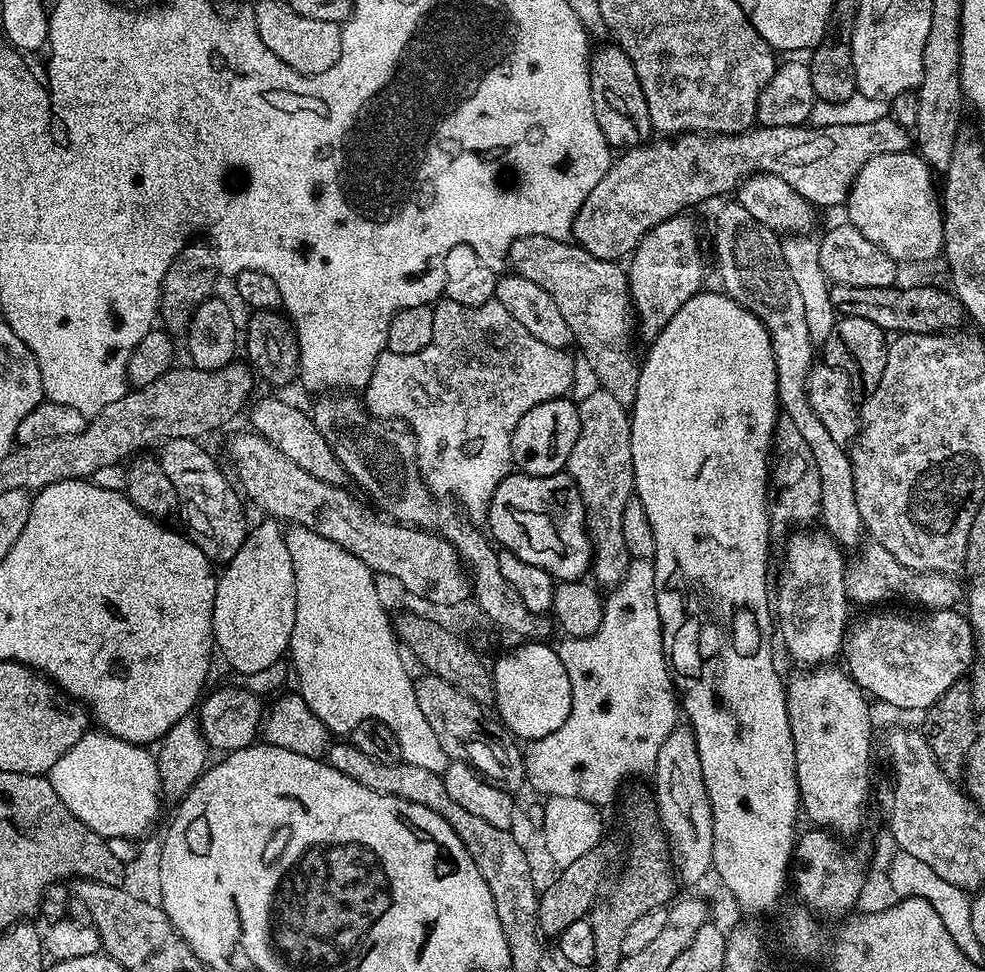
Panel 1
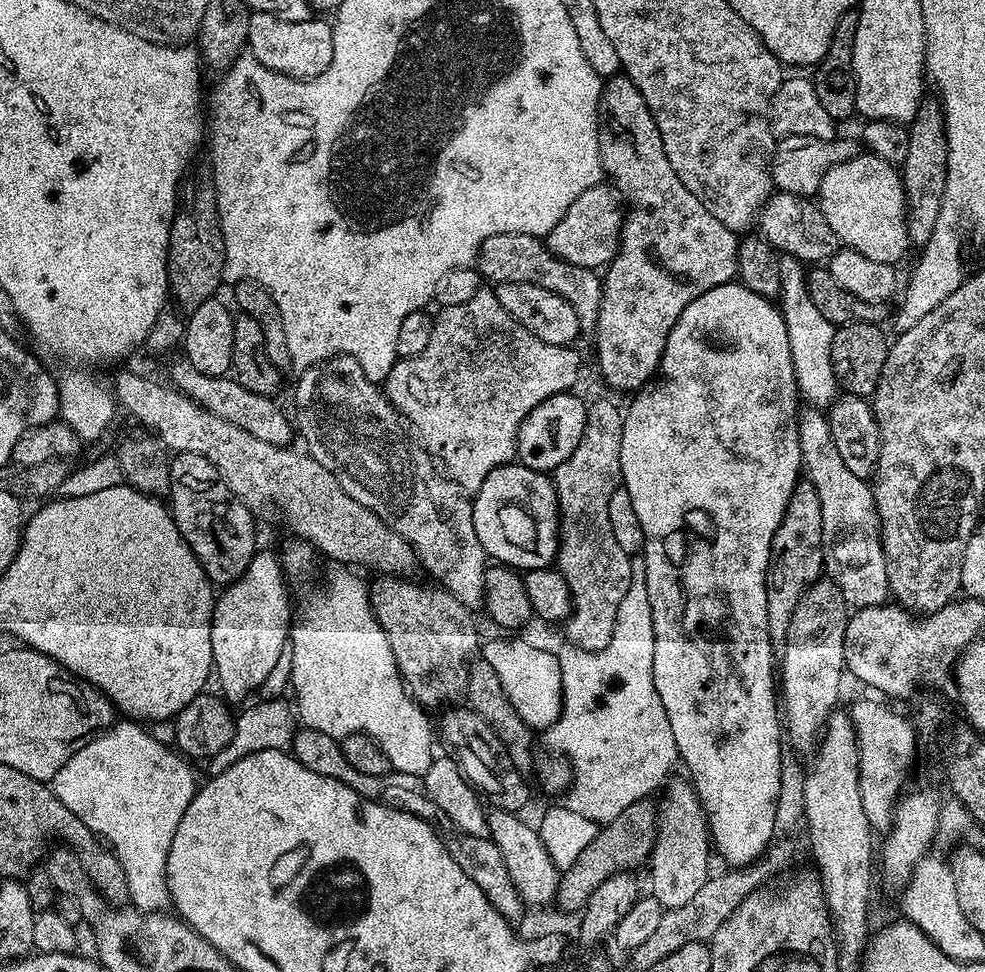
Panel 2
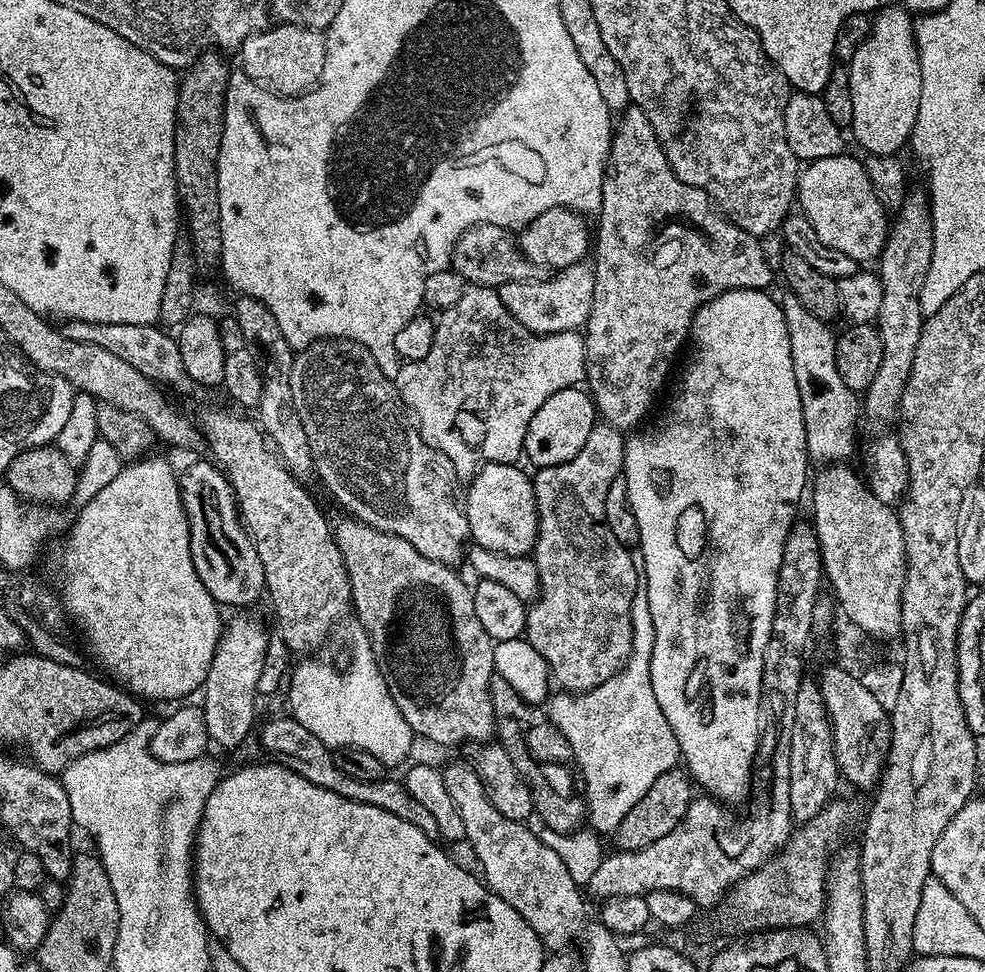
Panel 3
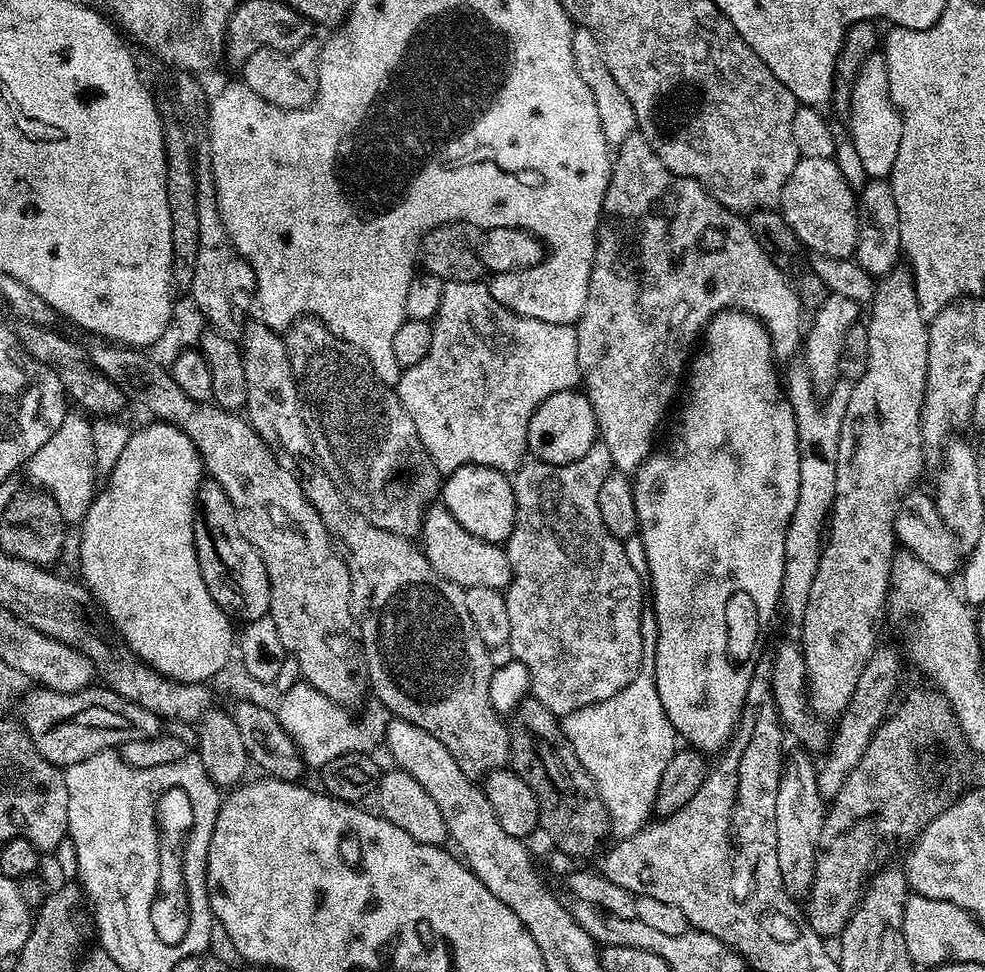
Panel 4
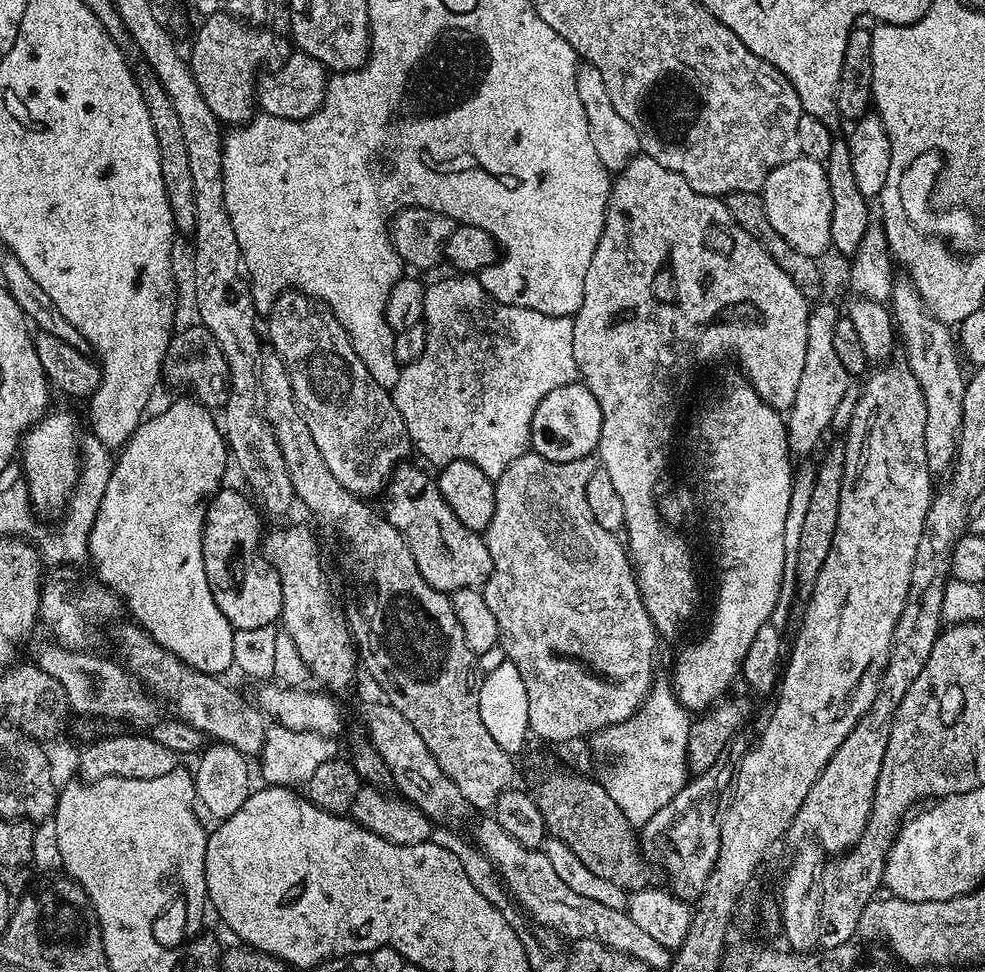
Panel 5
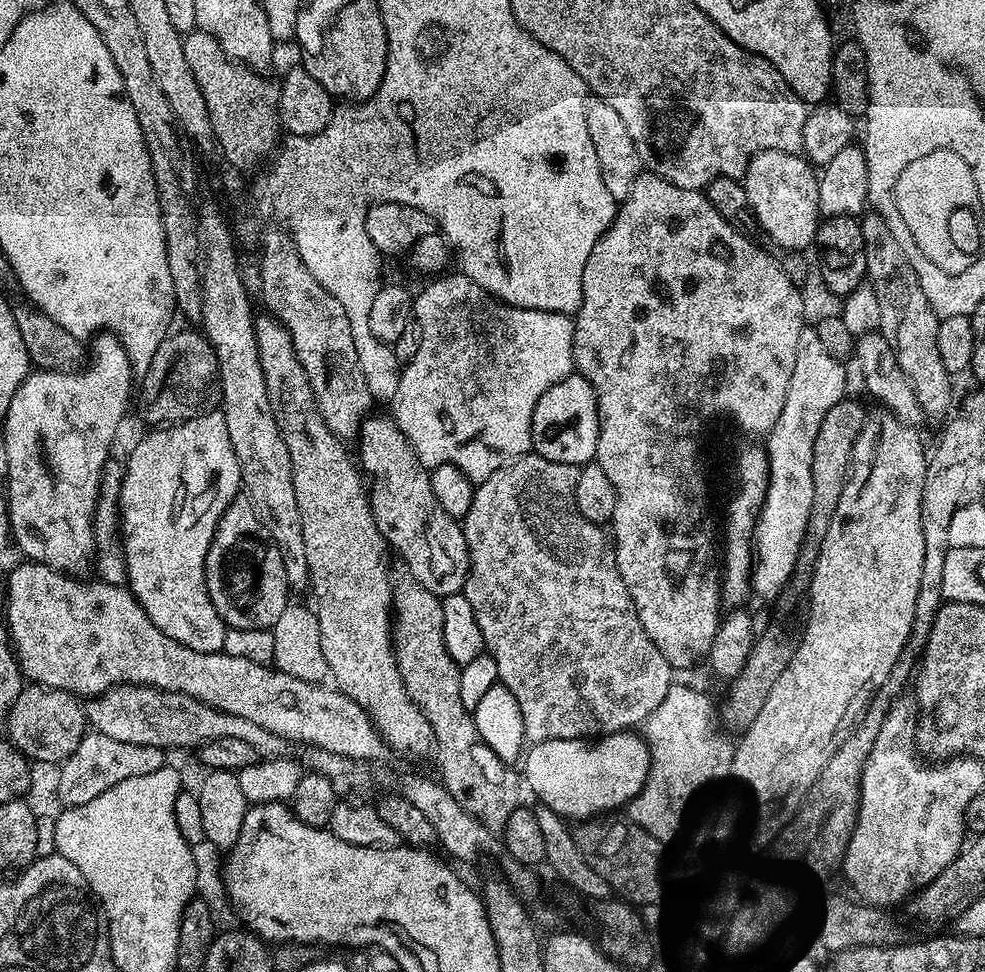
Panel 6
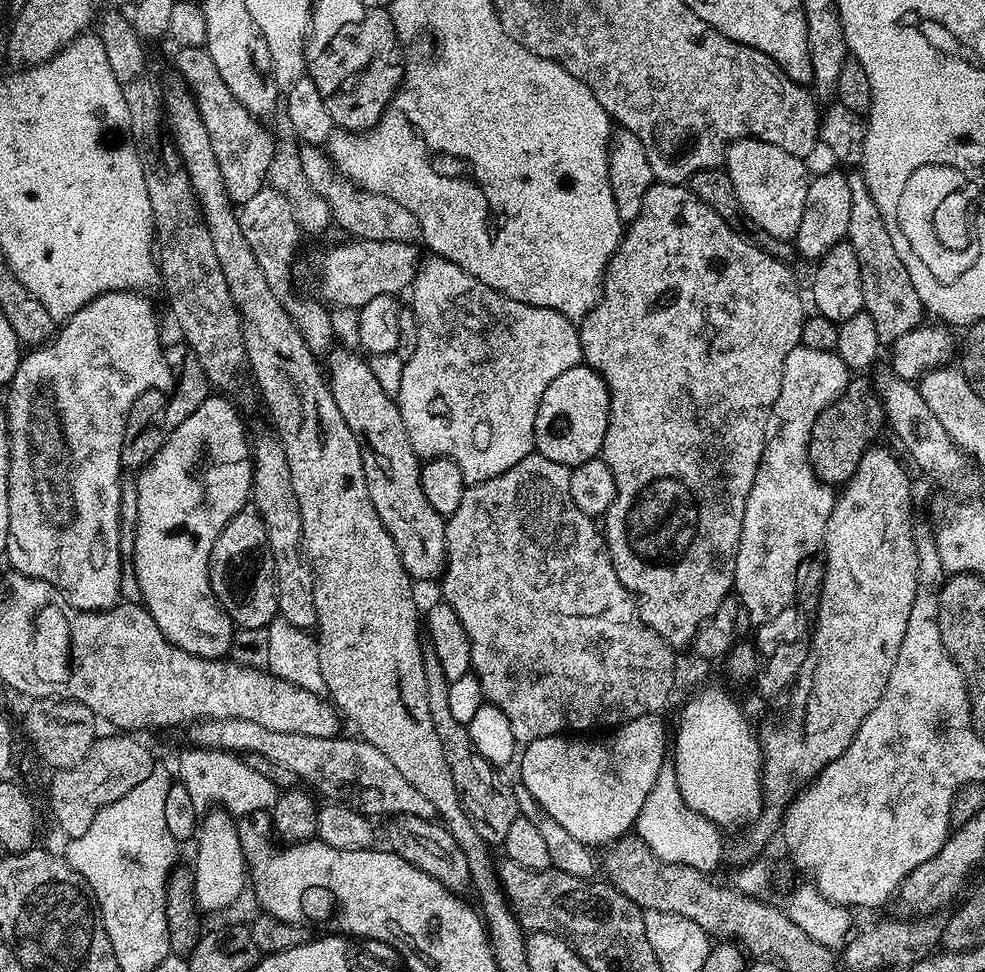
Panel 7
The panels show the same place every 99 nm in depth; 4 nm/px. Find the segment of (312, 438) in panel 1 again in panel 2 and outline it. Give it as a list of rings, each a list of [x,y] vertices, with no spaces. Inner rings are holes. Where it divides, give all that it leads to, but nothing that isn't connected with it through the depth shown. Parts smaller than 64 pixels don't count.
[[[180,358],[173,366],[172,380],[171,383],[176,391],[183,392],[185,396],[190,397],[195,404],[199,404],[210,414],[218,414],[218,418],[238,426],[238,430],[246,430],[246,434],[254,434],[254,438],[259,438],[261,442],[281,446],[293,443],[294,428],[290,423],[289,413],[287,416],[275,404],[277,401],[273,397],[254,394],[254,390],[242,386],[235,378],[229,378],[227,375],[210,377],[208,374],[199,373],[185,358]]]

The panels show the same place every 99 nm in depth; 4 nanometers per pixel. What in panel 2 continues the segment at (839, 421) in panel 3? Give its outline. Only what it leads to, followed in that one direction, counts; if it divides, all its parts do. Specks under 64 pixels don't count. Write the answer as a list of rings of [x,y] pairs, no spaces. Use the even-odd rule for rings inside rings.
[[[780,256],[780,295],[778,298],[780,313],[786,322],[786,334],[790,338],[790,354],[794,362],[796,390],[805,405],[827,409],[836,401],[838,385],[834,374],[834,362],[830,358],[830,346],[834,346],[834,334],[837,325],[826,322],[822,314],[814,307],[810,290],[806,290],[806,268],[792,256]]]

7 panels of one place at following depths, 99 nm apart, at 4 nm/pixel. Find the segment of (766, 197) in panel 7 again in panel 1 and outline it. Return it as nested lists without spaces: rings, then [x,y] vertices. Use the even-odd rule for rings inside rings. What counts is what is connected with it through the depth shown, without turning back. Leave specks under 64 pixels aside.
[[[915,151],[870,158],[848,191],[847,223],[866,234],[894,261],[937,259],[944,246],[944,210],[938,199],[937,181],[935,184],[932,179],[932,169]]]

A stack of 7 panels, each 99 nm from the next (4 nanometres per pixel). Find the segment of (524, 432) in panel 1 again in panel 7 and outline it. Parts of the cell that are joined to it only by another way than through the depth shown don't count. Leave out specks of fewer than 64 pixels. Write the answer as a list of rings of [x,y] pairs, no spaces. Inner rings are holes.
[[[581,362],[563,374],[558,374],[542,402],[538,402],[538,414],[534,418],[535,451],[550,458],[550,462],[575,466],[601,455],[606,426],[608,425],[608,387],[595,370]]]

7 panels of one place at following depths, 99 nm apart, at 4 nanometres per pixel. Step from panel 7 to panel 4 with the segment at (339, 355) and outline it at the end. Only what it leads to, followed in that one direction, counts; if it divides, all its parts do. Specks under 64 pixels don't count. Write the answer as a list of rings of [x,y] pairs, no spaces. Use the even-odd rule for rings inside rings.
[[[433,503],[424,513],[423,536],[422,551],[430,566],[434,566],[442,578],[454,582],[459,588],[490,586],[504,590],[512,581],[512,567],[507,551],[501,545],[491,544],[470,534],[470,530],[466,530],[448,513],[443,503]]]

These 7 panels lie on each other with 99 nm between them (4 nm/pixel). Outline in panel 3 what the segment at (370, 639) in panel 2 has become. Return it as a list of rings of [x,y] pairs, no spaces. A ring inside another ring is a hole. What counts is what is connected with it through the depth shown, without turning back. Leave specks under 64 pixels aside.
[[[360,638],[352,648],[352,661],[344,672],[316,659],[320,658],[301,659],[304,661],[291,669],[286,701],[292,719],[302,722],[302,726],[328,748],[361,748],[370,750],[385,766],[402,763],[412,748],[414,733],[406,718],[402,718],[402,710],[398,710],[394,698],[390,698],[372,645]]]

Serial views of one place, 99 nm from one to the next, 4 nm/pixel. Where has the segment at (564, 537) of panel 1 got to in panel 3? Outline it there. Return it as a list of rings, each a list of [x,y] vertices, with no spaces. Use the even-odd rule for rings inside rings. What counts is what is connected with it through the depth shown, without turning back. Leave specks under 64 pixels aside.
[[[485,464],[467,485],[463,502],[469,537],[479,547],[511,556],[531,553],[536,545],[536,499],[532,476],[524,473],[520,466]]]

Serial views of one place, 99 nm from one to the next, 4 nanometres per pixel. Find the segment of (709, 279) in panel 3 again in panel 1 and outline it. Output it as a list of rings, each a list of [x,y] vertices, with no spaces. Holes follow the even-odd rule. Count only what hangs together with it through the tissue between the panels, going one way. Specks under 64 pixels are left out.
[[[608,42],[605,48],[591,53],[586,70],[590,74],[592,118],[598,122],[598,130],[606,138],[609,149],[623,150],[645,143],[654,129],[646,106],[646,94],[642,94],[642,82],[638,82],[638,74],[634,74],[634,62],[630,62],[615,43]],[[679,214],[666,218],[658,226],[654,226],[640,239],[640,245],[630,257],[627,265],[628,289],[632,295],[634,320],[638,332],[651,342],[686,306],[686,302],[705,287],[704,284],[704,252],[700,249],[700,232],[688,214]]]

